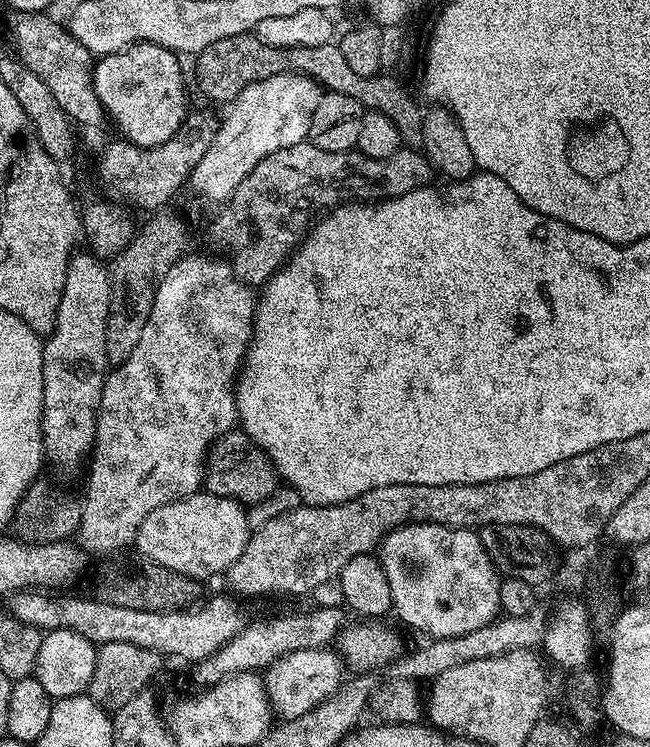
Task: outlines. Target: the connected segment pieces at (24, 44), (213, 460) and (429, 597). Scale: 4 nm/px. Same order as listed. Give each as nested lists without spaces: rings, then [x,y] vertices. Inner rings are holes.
[[[12,12],[8,20],[8,40],[12,43],[15,59],[24,64],[42,82],[46,82],[46,90],[54,94],[54,102],[62,106],[64,113],[77,125],[85,124],[88,128],[96,128],[100,123],[105,123],[104,108],[98,102],[98,96],[92,85],[92,69],[94,57],[90,50],[86,50],[73,36],[68,35],[67,29],[58,21],[51,20],[48,12]]]
[[[233,430],[212,445],[206,461],[203,487],[216,496],[251,506],[275,495],[278,489],[278,473],[272,459],[245,432]]]
[[[402,524],[380,541],[378,559],[386,574],[386,582],[390,582],[395,615],[400,615],[402,623],[420,632],[429,632],[429,637],[441,640],[470,634],[470,630],[478,630],[478,626],[486,626],[497,619],[501,577],[473,529],[451,528],[445,524]]]

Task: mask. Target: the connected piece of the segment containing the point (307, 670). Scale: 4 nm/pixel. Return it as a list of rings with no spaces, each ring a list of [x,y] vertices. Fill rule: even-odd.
[[[328,648],[314,650],[296,650],[281,660],[277,660],[267,669],[263,677],[264,686],[268,690],[268,700],[277,717],[284,720],[302,718],[310,710],[339,691],[340,685],[346,679],[346,665],[335,651]],[[333,652],[333,653],[332,653]],[[345,672],[345,673],[344,673]]]

